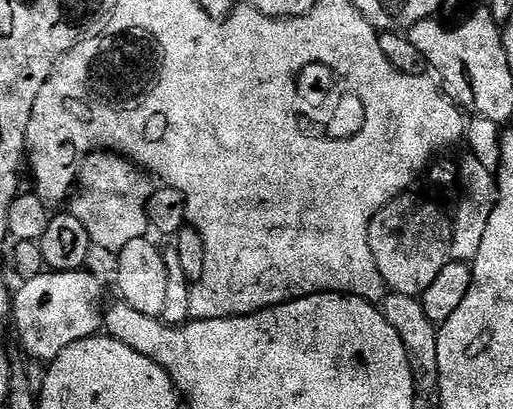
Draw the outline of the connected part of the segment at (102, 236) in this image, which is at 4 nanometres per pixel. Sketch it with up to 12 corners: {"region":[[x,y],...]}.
{"region":[[128,159],[78,163],[69,213],[92,247],[148,233],[149,189]]}

